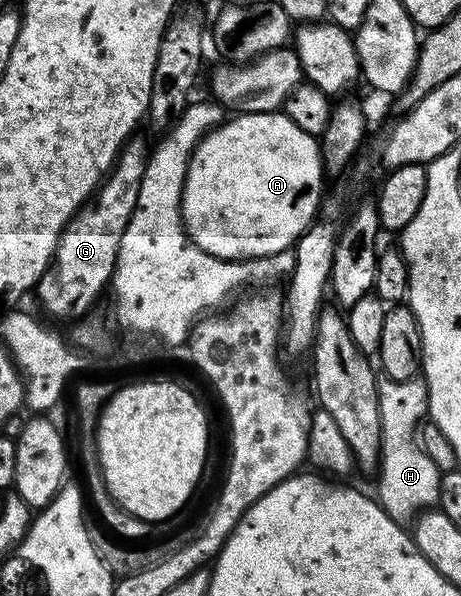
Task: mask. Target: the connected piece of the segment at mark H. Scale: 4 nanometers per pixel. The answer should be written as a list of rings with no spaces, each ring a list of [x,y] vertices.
[[[384,377],[377,382],[376,388],[382,417],[382,441],[378,468],[380,480],[376,483],[374,495],[380,508],[395,523],[408,525],[440,502],[442,467],[416,444],[416,426],[419,425],[420,418],[428,415],[428,386],[420,377],[406,381]]]

